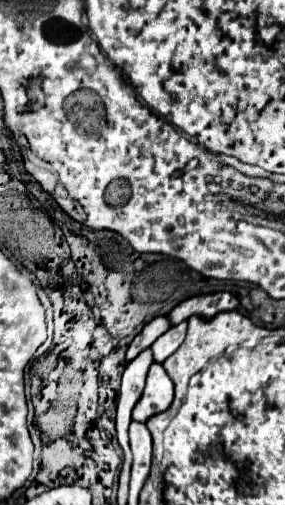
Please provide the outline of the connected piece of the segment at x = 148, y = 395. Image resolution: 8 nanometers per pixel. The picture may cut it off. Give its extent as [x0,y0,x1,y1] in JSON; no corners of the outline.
[133,364,173,422]

